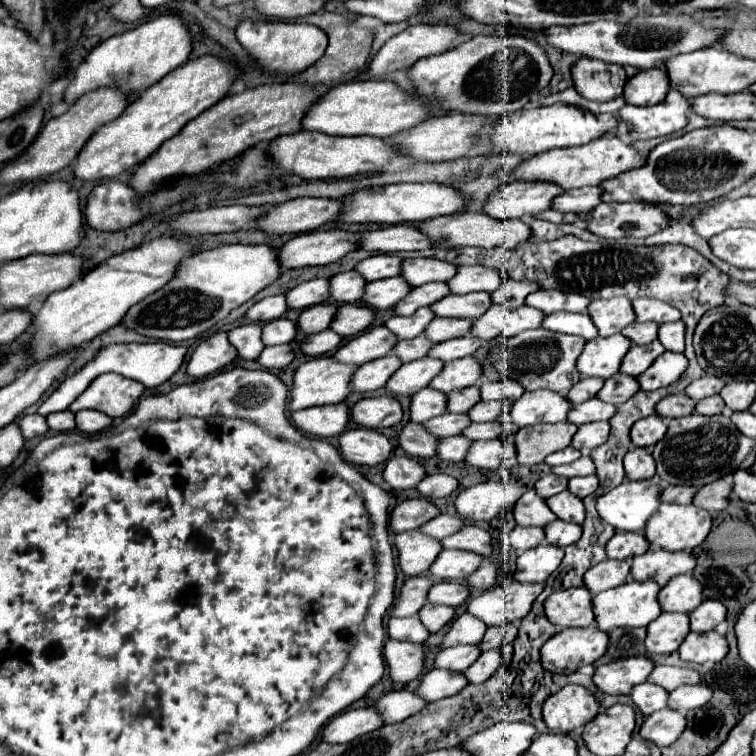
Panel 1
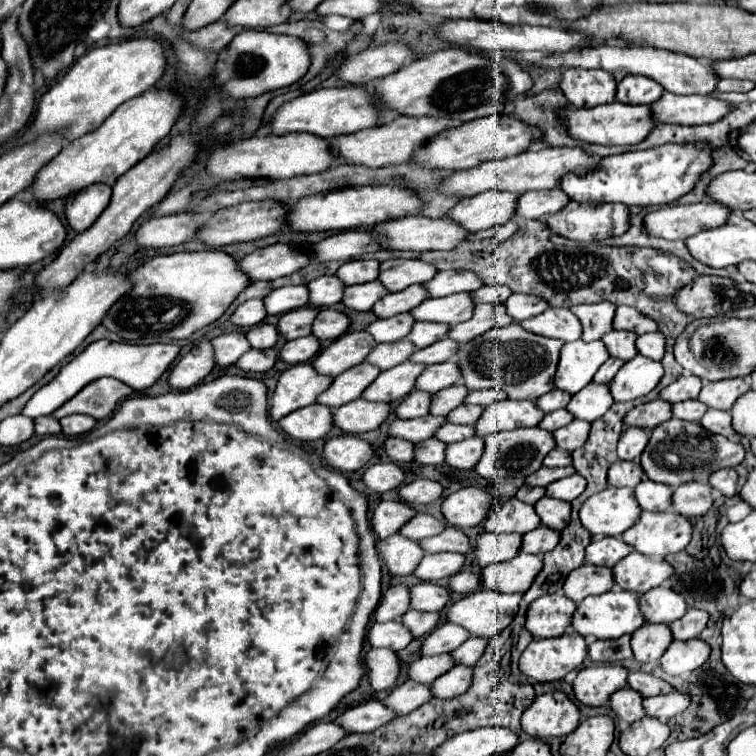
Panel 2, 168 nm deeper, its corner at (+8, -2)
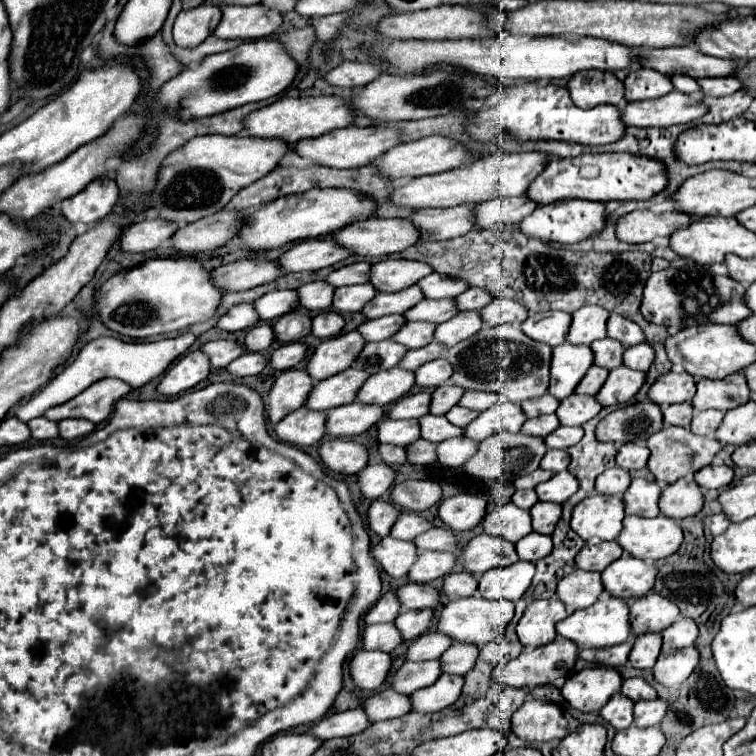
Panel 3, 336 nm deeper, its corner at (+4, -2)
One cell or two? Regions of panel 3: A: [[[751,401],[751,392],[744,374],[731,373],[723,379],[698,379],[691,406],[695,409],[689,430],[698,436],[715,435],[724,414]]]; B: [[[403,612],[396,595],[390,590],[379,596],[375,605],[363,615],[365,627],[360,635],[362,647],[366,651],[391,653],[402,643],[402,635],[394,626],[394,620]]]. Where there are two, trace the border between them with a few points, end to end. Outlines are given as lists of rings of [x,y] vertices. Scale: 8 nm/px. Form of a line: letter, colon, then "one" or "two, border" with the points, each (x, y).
A: two, border (696, 413), (706, 408), (714, 408), (724, 413)
B: two, border (393, 622), (379, 623), (366, 625)

